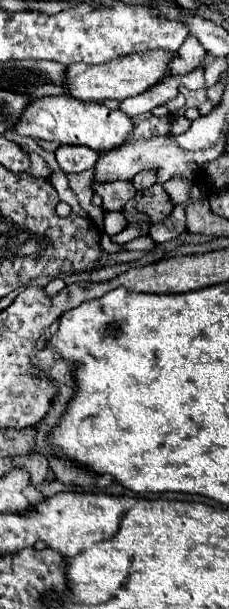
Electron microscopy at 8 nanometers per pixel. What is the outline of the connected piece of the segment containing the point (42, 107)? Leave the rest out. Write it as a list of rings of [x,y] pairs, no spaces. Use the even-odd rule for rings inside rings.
[[[44,96],[32,100],[16,124],[16,132],[22,136],[60,144],[82,144],[96,152],[106,152],[124,144],[132,128],[132,120],[122,110],[110,110],[100,102],[82,102],[66,96]]]

